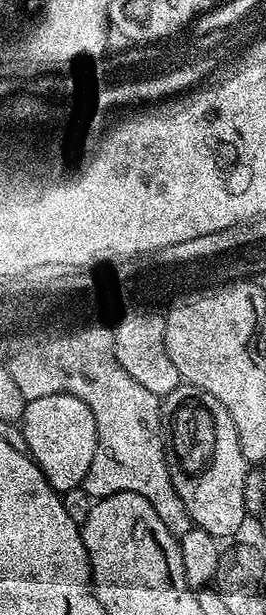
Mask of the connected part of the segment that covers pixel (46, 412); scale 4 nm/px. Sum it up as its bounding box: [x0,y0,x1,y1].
[20,395,96,493]

